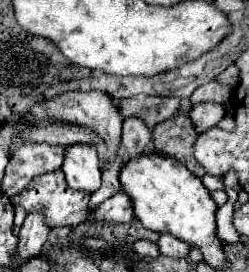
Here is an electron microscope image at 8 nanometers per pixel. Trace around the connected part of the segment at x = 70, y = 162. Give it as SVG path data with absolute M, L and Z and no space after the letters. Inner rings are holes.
M89 144L67 146L63 172L71 188L95 192L101 186L101 162L95 146Z

